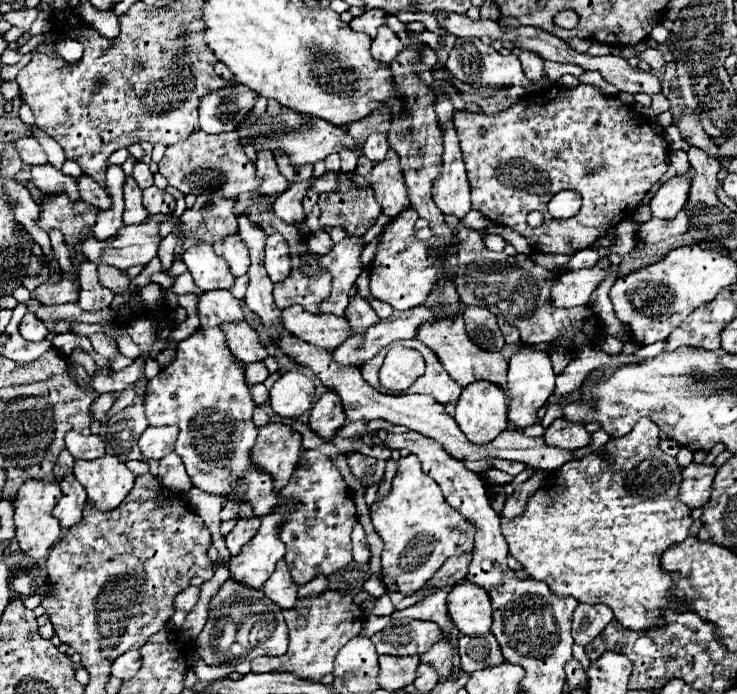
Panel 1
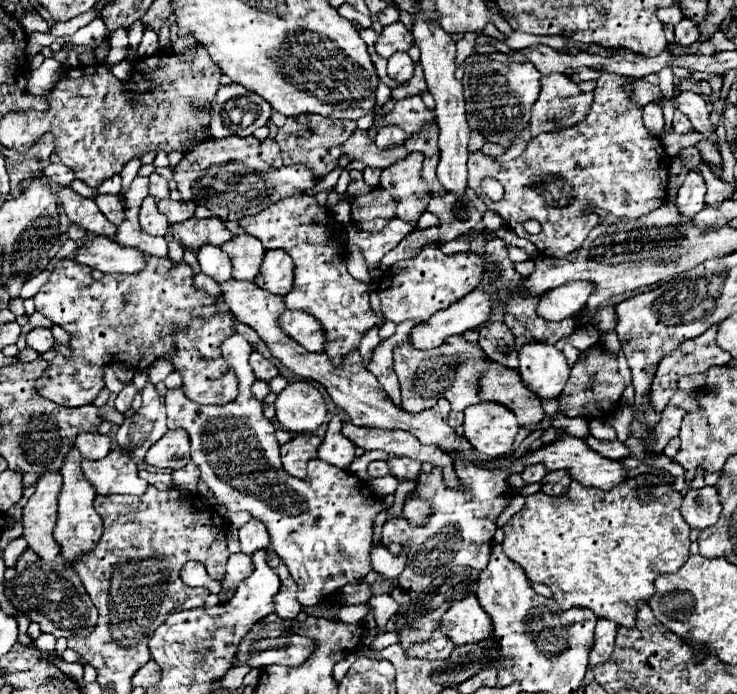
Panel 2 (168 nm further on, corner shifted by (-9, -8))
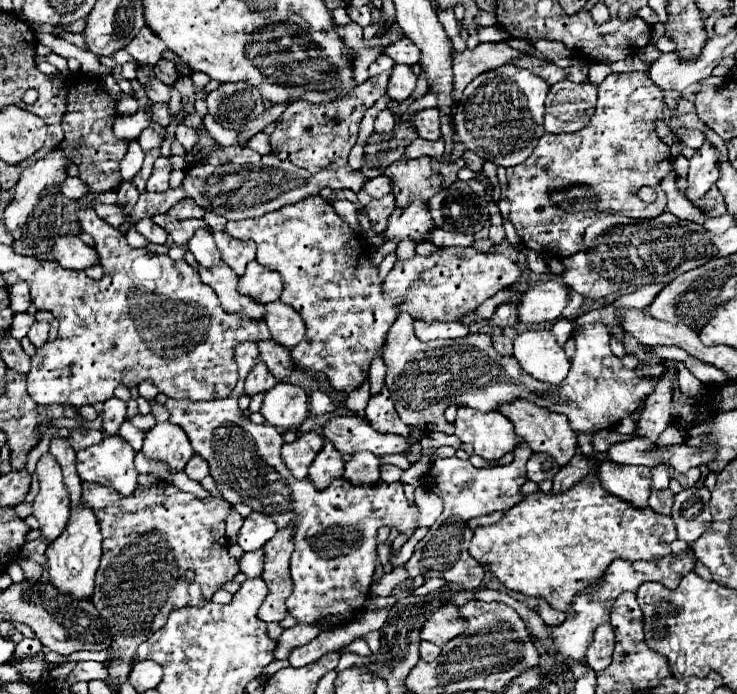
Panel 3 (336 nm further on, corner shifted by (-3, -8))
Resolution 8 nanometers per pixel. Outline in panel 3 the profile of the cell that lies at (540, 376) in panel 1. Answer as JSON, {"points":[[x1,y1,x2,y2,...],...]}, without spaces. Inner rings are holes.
{"points":[[546,329,520,333,514,339,514,357,528,375,550,385,560,385,570,369,564,349]]}

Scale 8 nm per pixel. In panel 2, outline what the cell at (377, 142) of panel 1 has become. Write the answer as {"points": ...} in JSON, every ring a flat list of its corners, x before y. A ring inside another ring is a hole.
{"points":[[388,125,386,129,380,129,378,135,376,135,376,145,378,147,392,147,392,145,398,145,406,139,406,133,396,127,396,125]]}

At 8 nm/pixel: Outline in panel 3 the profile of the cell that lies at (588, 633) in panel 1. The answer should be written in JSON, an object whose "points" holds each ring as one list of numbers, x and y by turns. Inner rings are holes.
{"points":[[602,623,596,633,594,633,594,641,586,651,586,663,598,673,602,669,606,669,610,665,612,659,612,651,614,651,614,633,610,623]]}

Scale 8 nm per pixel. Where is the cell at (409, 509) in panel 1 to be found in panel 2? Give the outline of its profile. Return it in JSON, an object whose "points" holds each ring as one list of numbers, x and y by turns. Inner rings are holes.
{"points":[[454,461,454,471,462,481,462,489,450,489,442,481,442,469,434,469,430,473,420,473,416,495,430,501,434,513,424,527,412,527,404,517,388,519,382,529,382,545,390,543,410,543,410,553,406,561,406,569,398,577,398,583,406,591,424,591,442,571,452,567,472,567,476,571,486,569,490,557,492,537,496,533,496,517,508,507,514,491,508,485,508,477,514,473,522,473,522,465,514,465,514,469,494,469,486,471,470,461]]}

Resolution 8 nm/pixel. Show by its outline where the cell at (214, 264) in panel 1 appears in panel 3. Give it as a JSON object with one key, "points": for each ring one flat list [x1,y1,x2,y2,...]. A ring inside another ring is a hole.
{"points":[[196,231,192,241,188,241,188,251,196,257,196,261,202,267,214,267,214,265,222,263,220,251,216,249,212,233,208,233,208,231]]}

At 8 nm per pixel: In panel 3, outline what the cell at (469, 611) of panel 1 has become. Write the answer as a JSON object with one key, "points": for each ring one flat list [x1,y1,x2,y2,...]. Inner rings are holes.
{"points":[[448,603,442,605,422,627,422,639,428,639,436,645,446,645,448,641,452,641,454,637,458,637,460,633,464,633,464,629,468,627,468,621,460,615,458,605]]}

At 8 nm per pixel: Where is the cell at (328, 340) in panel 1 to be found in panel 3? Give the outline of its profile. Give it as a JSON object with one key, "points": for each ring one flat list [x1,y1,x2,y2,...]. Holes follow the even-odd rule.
{"points":[[272,301,266,305,264,321,272,333,272,339,286,349,296,347,306,335,306,325,302,317,282,301]]}

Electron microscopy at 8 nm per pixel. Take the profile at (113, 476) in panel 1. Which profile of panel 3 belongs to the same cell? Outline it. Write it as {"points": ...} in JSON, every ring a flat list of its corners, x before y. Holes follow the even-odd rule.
{"points":[[108,435,100,445,76,453,76,467,82,481,98,483,128,497,136,489,136,451,120,435]]}

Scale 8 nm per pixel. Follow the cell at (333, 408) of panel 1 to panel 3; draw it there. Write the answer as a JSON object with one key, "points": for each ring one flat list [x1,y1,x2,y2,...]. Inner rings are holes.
{"points":[[328,441,324,445,324,449,316,455,316,459,310,465,308,477,312,479,312,483,318,489,324,489,324,485,328,485,328,481,332,481,332,477,342,477,344,473,344,461,342,455,334,449,334,445]]}

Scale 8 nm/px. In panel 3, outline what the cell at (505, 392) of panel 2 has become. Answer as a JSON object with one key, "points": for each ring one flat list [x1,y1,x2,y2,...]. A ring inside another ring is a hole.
{"points":[[514,399,510,403,504,403,500,405,498,409,500,413,504,413,512,423,514,423,514,431,520,439,524,439,528,443,528,447,534,451,534,453,546,453,546,455,552,455,560,465,566,465,574,455,576,455,576,431,570,429,568,425,568,419,560,413,552,413,544,407,538,407,526,399]]}

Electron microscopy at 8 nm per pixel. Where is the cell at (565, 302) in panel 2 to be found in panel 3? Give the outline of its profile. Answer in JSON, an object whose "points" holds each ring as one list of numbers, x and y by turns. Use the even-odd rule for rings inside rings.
{"points":[[556,279,532,285,518,307,518,319,522,323,550,323,558,319,568,305,568,293,570,287]]}

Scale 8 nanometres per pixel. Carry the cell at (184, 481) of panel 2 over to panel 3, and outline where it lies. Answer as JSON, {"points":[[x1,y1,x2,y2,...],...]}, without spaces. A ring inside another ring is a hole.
{"points":[[194,455,194,457,188,461,188,465,184,467,184,473,186,473,190,479,194,479,194,481,202,481,202,479,208,475,208,463,206,463,202,457]]}

